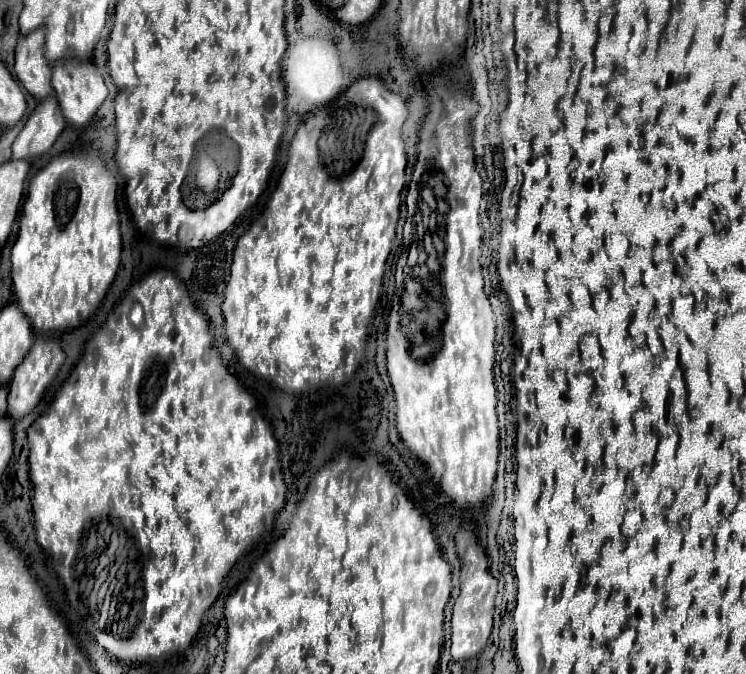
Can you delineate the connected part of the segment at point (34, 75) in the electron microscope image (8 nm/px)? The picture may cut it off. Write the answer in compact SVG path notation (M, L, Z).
M35 29L33 33L29 33L29 37L19 37L15 51L17 79L37 101L47 99L53 93L51 69L49 65L45 65L45 57L41 53L43 35L43 29Z

